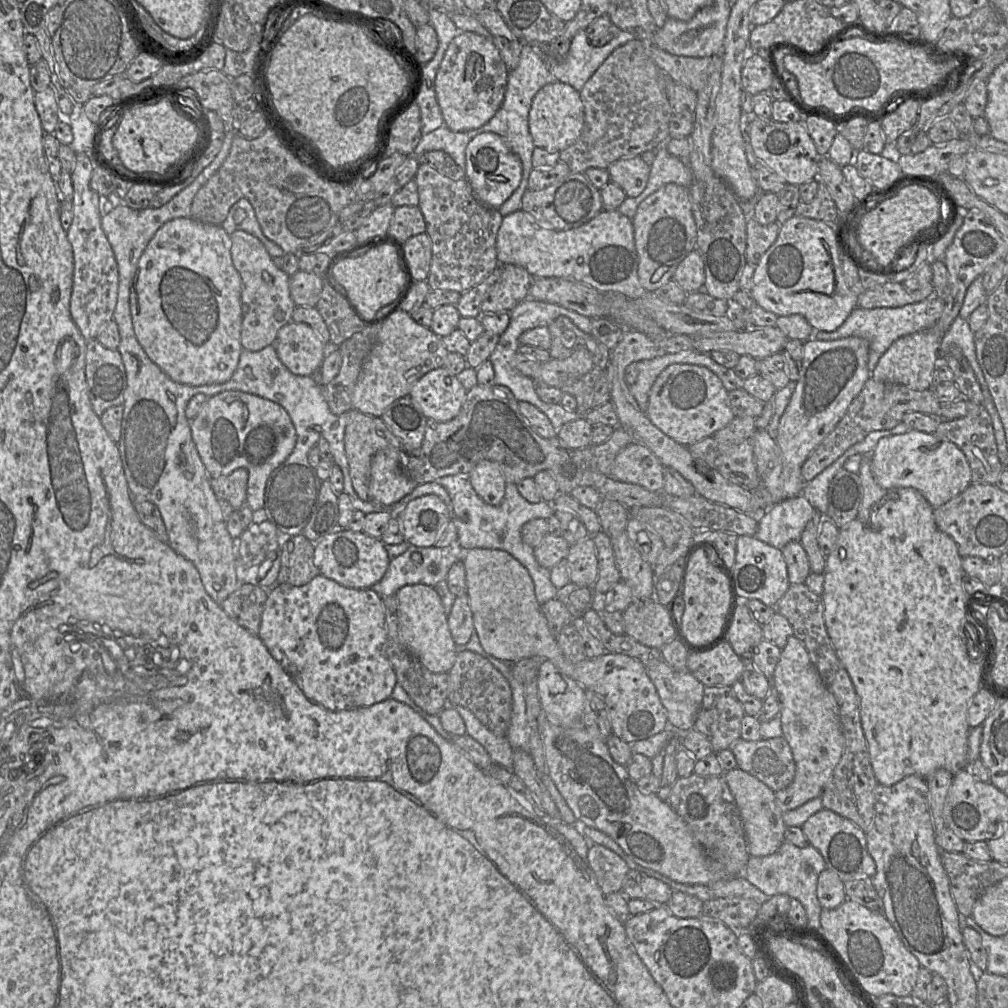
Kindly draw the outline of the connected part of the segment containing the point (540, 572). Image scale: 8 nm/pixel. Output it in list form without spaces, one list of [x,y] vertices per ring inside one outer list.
[[[449,475],[436,480],[448,492],[452,502],[451,521],[457,528],[457,541],[464,549],[494,549],[509,553],[529,572],[535,589],[535,596],[540,605],[555,599],[558,588],[550,580],[550,572],[542,567],[534,556],[533,547],[523,542],[522,526],[535,518],[548,519],[554,510],[546,501],[530,503],[519,493],[516,484],[509,483],[499,505],[484,502],[472,487],[468,475]]]

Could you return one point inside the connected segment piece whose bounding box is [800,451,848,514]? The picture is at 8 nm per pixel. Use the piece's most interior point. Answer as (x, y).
(815, 491)

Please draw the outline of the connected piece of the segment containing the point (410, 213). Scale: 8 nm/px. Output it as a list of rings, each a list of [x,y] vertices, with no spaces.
[[[399,206],[394,210],[387,233],[405,242],[425,231],[425,218],[418,206]]]

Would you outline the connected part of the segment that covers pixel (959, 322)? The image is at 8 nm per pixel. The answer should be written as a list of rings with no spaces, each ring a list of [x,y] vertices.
[[[959,316],[953,321],[943,336],[938,357],[943,357],[944,353],[949,353],[950,349],[960,349],[971,365],[978,382],[986,384],[976,359],[974,332],[971,330],[967,319]]]

